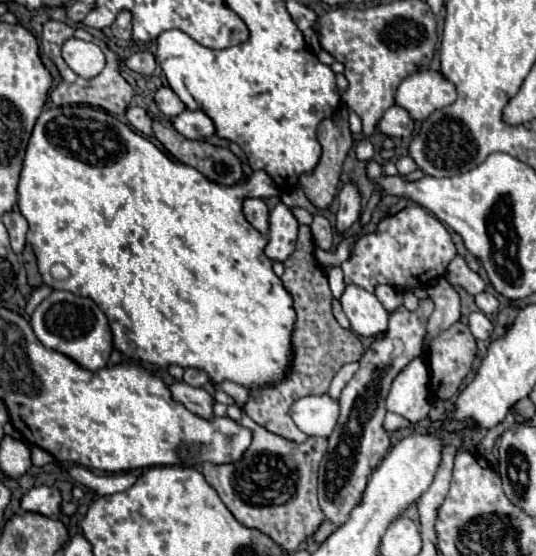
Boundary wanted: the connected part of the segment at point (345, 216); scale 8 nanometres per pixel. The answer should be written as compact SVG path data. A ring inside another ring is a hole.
M355 184L343 186L343 190L337 196L337 234L343 236L357 220L359 220L359 210L361 210L361 198L359 190Z

